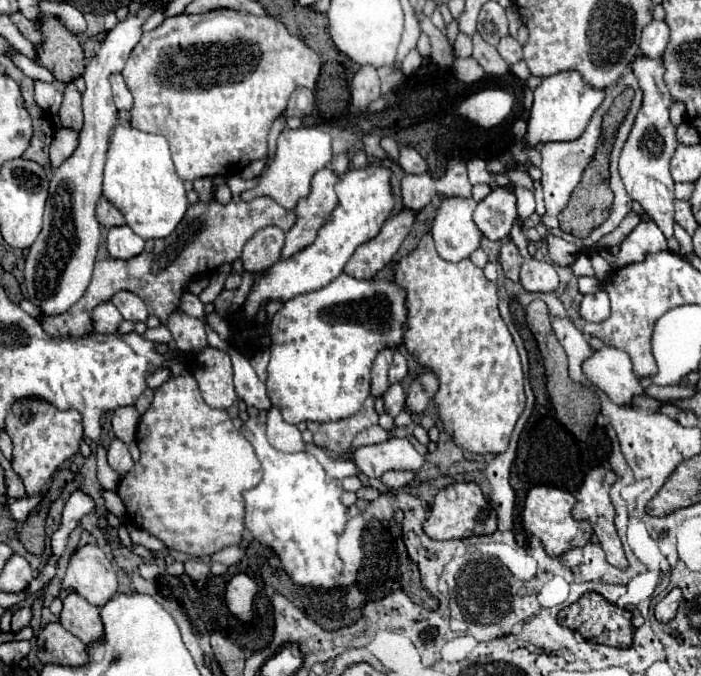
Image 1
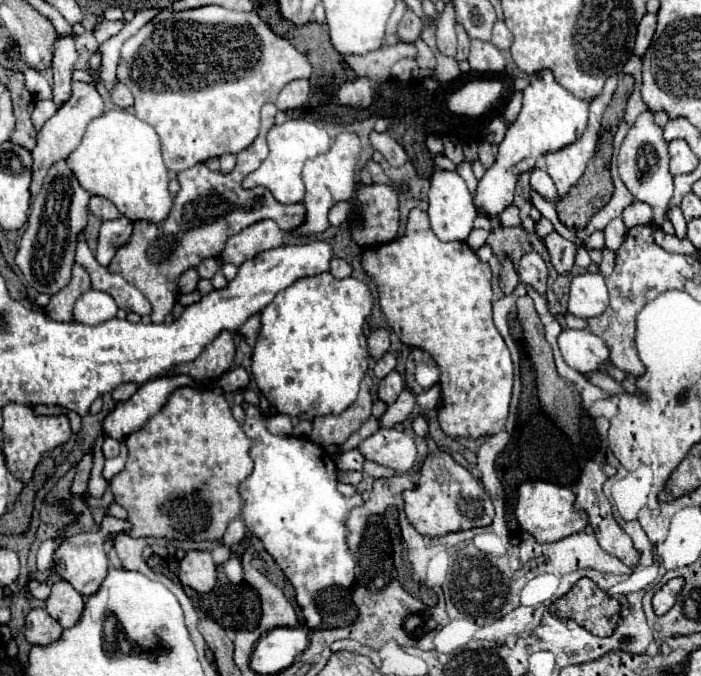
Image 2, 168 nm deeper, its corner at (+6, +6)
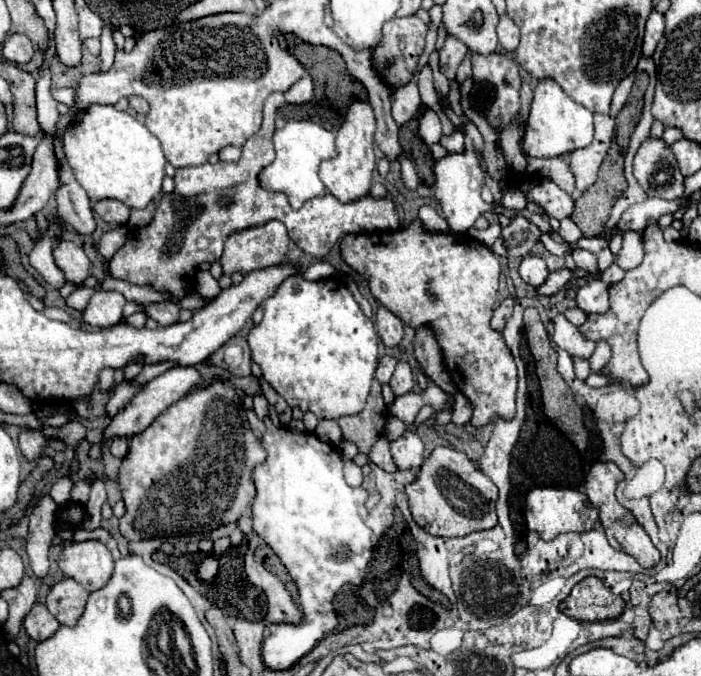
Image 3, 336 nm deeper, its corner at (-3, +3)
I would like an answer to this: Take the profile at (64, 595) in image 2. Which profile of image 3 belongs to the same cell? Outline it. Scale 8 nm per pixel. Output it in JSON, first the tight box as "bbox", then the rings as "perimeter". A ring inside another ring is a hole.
{"bbox":[46,578,88,626],"perimeter":[[[64,578],[50,588],[46,606],[60,624],[76,626],[76,622],[84,614],[86,600],[88,600],[88,592],[76,580]]]}

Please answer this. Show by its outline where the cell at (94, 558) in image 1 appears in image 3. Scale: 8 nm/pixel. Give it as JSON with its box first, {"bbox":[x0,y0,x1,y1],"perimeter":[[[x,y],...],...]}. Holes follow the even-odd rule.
{"bbox":[58,540,114,592],"perimeter":[[[98,540],[64,546],[58,564],[66,578],[76,580],[88,592],[104,588],[114,570],[114,558],[110,550]]]}

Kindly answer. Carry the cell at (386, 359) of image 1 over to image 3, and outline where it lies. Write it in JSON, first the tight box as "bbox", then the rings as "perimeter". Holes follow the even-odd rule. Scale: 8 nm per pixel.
{"bbox":[374,306,404,348],"perimeter":[[[384,306],[378,308],[374,320],[376,320],[378,336],[380,336],[380,340],[384,342],[384,346],[386,346],[386,348],[398,346],[400,340],[402,340],[402,336],[404,336],[404,332],[402,332],[404,324],[402,324],[390,310],[386,310]]]}

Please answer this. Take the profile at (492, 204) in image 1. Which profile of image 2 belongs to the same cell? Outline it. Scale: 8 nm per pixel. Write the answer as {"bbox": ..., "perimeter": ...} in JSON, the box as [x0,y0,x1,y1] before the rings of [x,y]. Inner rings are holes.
{"bbox":[475,69,589,217],"perimeter":[[[549,69],[533,73],[529,77],[529,85],[523,91],[523,109],[517,115],[515,123],[507,129],[507,135],[499,145],[495,165],[487,169],[487,173],[479,181],[475,205],[485,209],[491,217],[497,217],[501,211],[505,211],[513,203],[515,183],[519,175],[531,171],[537,163],[535,159],[539,159],[545,153],[559,151],[575,143],[583,135],[583,131],[587,129],[587,109],[589,103],[573,97],[567,89],[563,89],[553,79],[553,73]]]}

